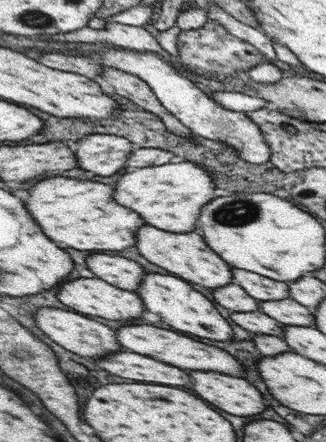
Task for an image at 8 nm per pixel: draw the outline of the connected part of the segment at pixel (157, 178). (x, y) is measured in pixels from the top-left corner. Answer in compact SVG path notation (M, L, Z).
M185 160L135 169L133 173L121 175L115 183L117 201L121 201L121 205L129 205L129 209L137 209L137 213L145 217L145 223L157 225L157 229L169 229L171 233L195 231L201 207L215 197L215 185L211 177L195 162Z

